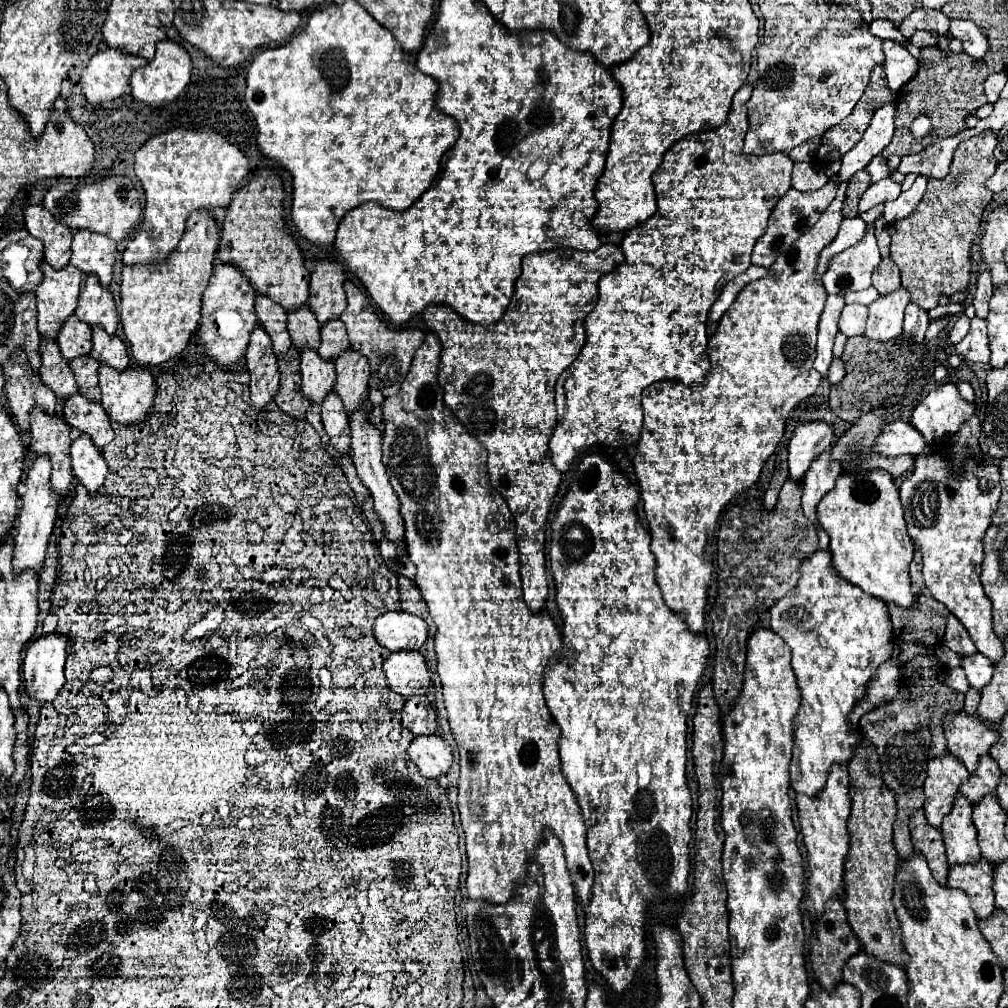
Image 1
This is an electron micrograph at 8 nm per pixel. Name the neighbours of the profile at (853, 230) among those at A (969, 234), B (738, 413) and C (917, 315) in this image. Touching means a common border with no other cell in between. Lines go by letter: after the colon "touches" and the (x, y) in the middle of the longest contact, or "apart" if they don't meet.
A: apart
B: touches (825, 247)
C: apart

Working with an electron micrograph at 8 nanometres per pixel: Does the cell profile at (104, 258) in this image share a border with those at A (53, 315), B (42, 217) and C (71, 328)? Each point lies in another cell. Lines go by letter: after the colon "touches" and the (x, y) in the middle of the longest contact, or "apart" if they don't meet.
A: touches (77, 267)
B: touches (71, 246)
C: apart

